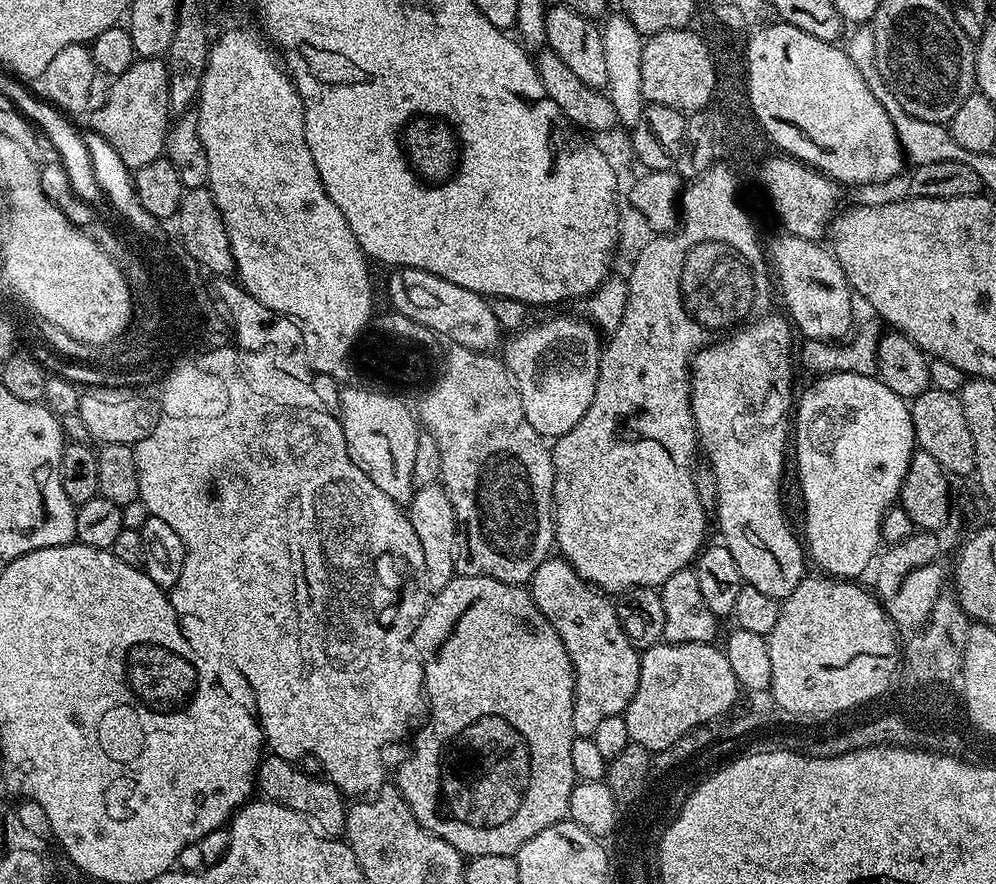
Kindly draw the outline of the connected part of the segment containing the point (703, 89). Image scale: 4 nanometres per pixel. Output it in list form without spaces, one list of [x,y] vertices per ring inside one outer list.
[[[688,28],[666,30],[645,39],[642,50],[642,94],[648,104],[670,106],[691,114],[707,109],[716,95],[714,58],[699,32]]]

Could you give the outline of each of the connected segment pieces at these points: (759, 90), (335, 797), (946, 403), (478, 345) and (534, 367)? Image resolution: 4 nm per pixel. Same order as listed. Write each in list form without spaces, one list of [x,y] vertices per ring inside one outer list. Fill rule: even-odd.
[[[775,23],[769,28],[761,27],[747,37],[746,63],[748,93],[756,115],[756,124],[764,127],[765,134],[780,147],[777,149],[844,186],[880,184],[883,180],[894,179],[900,171],[903,173],[906,157],[904,149],[900,147],[898,134],[890,122],[890,114],[886,114],[882,102],[874,98],[858,66],[850,62],[847,51],[835,43],[814,38],[789,24]]]
[[[265,755],[261,759],[256,774],[259,795],[263,799],[273,800],[275,804],[281,804],[302,814],[320,835],[333,838],[343,837],[348,813],[346,803],[344,804],[345,797],[340,789],[327,778],[321,778],[319,775],[317,775],[318,777],[311,776],[310,773],[299,772],[296,768],[299,767],[295,763],[285,760],[283,755]]]
[[[929,386],[911,401],[910,407],[918,448],[930,454],[953,477],[971,477],[976,471],[974,438],[970,438],[970,426],[966,426],[966,414],[962,414],[959,395]]]
[[[396,268],[393,273],[388,280],[388,296],[395,311],[426,326],[437,337],[449,336],[453,345],[475,352],[492,352],[495,349],[502,326],[498,318],[494,318],[492,305],[485,297],[462,286],[454,286],[454,282],[446,282],[446,278],[438,278],[426,270]]]
[[[556,316],[553,320],[542,321],[541,324],[535,324],[535,322],[529,323],[527,326],[521,327],[519,331],[513,335],[517,336],[505,346],[504,352],[502,351],[502,359],[504,363],[507,364],[509,372],[512,373],[512,379],[516,381],[516,389],[520,392],[520,397],[522,398],[522,410],[526,410],[526,418],[530,421],[530,426],[534,426],[534,430],[538,430],[538,434],[545,438],[555,438],[562,434],[566,434],[570,430],[574,430],[574,426],[578,426],[582,414],[586,414],[586,410],[590,410],[590,406],[594,402],[596,383],[598,382],[598,370],[600,369],[602,336],[587,319],[579,319],[580,320],[575,320],[572,316]]]

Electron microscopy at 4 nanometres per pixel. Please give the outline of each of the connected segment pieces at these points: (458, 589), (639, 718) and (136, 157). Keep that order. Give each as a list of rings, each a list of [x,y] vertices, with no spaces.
[[[453,575],[452,580],[441,592],[431,597],[431,603],[421,618],[414,637],[418,645],[421,662],[424,664],[424,695],[426,697],[426,716],[428,721],[420,728],[416,740],[424,753],[421,756],[408,756],[396,772],[395,787],[400,797],[407,802],[414,818],[418,818],[421,828],[433,832],[438,838],[450,842],[460,851],[461,856],[471,858],[486,854],[515,856],[516,851],[534,834],[554,826],[568,816],[570,794],[577,784],[574,765],[570,759],[570,746],[574,739],[574,698],[576,697],[576,675],[570,662],[570,654],[558,638],[558,630],[538,610],[527,587],[498,582],[489,576]]]
[[[661,642],[640,652],[638,686],[623,715],[631,743],[642,745],[649,753],[661,754],[686,734],[689,725],[728,707],[735,674],[730,670],[727,651],[716,646],[712,642]]]
[[[138,58],[109,83],[106,102],[92,112],[90,128],[102,134],[126,166],[135,170],[164,156],[171,112],[167,63],[160,58]]]

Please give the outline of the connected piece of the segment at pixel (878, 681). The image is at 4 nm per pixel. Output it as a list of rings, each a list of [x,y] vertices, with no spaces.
[[[816,574],[820,576],[805,575],[797,588],[791,592],[788,597],[780,605],[778,622],[775,623],[774,630],[767,637],[768,653],[770,654],[770,662],[774,667],[774,686],[778,700],[784,704],[789,717],[796,716],[832,716],[835,712],[848,712],[851,708],[856,708],[859,704],[864,704],[867,700],[875,701],[877,698],[883,697],[883,692],[892,684],[892,675],[896,672],[896,667],[902,664],[902,644],[896,641],[898,629],[893,624],[892,619],[888,617],[884,610],[883,604],[871,591],[868,592],[864,588],[859,588],[859,583],[849,582],[844,578],[833,578],[827,574]]]

